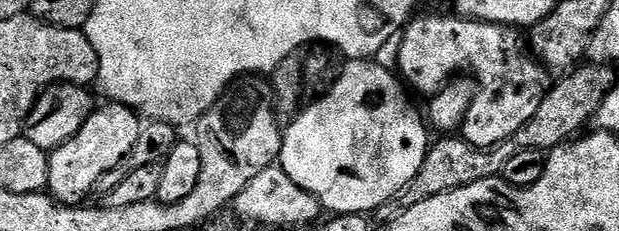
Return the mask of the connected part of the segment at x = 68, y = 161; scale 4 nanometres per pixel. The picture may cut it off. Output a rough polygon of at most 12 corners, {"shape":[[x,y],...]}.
{"shape":[[98,107],[49,153],[48,195],[77,206],[128,161],[143,124]]}

